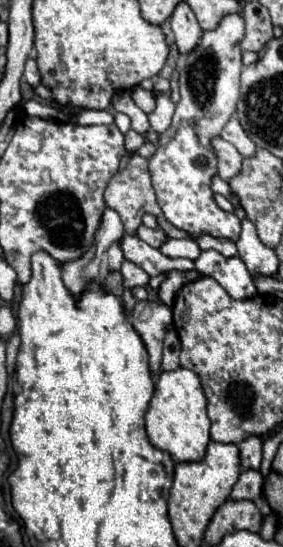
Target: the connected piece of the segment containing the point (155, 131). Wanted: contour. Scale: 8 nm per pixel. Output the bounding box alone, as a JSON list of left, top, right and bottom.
[145,90,175,144]

